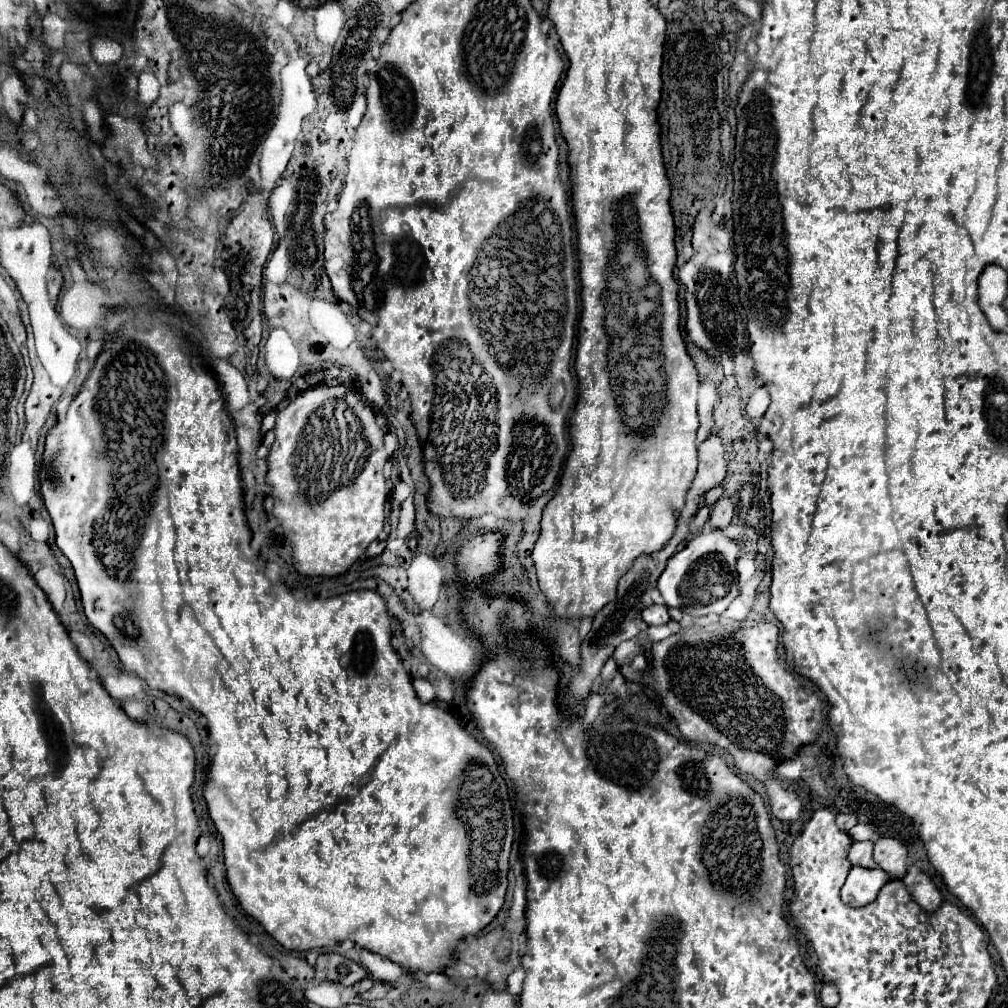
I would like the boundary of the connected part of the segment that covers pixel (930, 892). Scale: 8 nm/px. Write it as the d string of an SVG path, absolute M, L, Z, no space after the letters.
M908 867L906 875L904 875L904 885L908 889L908 893L912 895L912 899L926 911L934 911L940 907L942 903L942 895L938 893L938 889L934 887L932 879L922 873L918 867Z

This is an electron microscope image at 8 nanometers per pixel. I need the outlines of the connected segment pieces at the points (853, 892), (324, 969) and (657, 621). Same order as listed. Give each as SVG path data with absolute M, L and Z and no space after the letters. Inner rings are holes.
M852 867L846 883L842 885L842 901L850 907L862 907L876 899L884 883L888 883L888 873L882 869L862 869Z
M324 953L316 961L314 979L318 981L334 981L334 983L348 987L348 985L358 983L364 977L368 977L368 971L362 965L336 953L330 953L330 955Z
M650 605L642 611L642 619L648 625L664 625L670 621L670 615L668 615L668 609L664 605Z

